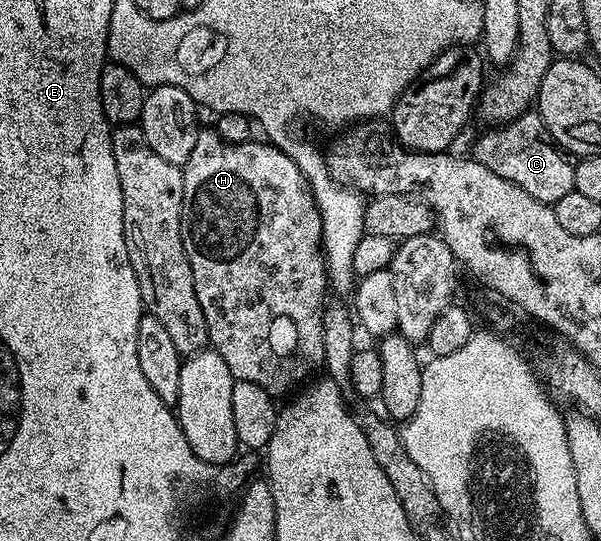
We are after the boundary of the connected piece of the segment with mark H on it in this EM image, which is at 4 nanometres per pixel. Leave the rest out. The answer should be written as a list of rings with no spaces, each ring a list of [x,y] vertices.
[[[199,130],[196,145],[192,145],[192,153],[188,161],[180,167],[183,175],[180,233],[188,265],[192,269],[192,281],[196,285],[196,301],[200,301],[200,309],[204,309],[204,321],[210,338],[209,346],[220,357],[224,357],[224,365],[228,365],[235,380],[252,382],[260,389],[266,390],[270,396],[279,397],[286,394],[289,396],[295,388],[305,384],[311,378],[309,375],[317,367],[321,368],[325,364],[322,308],[328,302],[328,296],[326,296],[328,278],[326,260],[322,253],[322,218],[317,207],[314,206],[314,191],[310,188],[304,173],[296,165],[296,161],[292,161],[292,157],[285,155],[279,147],[275,147],[269,141],[261,142],[229,143],[219,137],[217,130]]]

